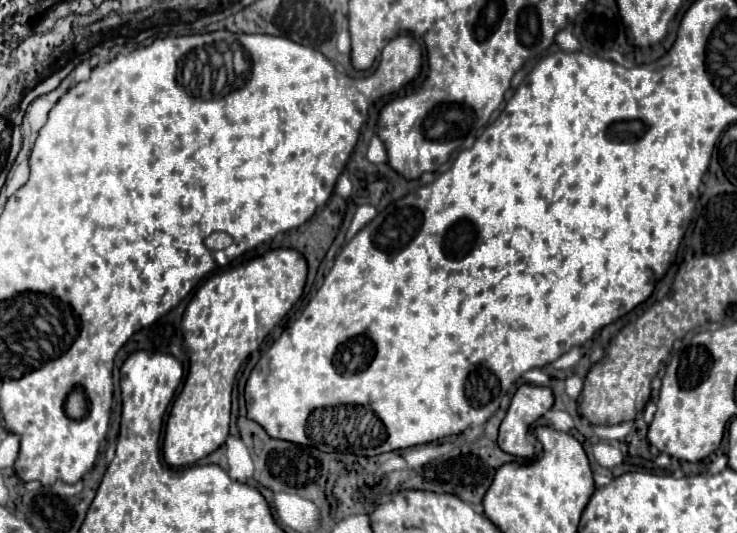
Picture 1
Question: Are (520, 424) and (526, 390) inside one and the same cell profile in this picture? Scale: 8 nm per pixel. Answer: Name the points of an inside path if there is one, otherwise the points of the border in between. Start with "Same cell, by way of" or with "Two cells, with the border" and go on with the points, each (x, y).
Same cell, by way of (520, 396)

